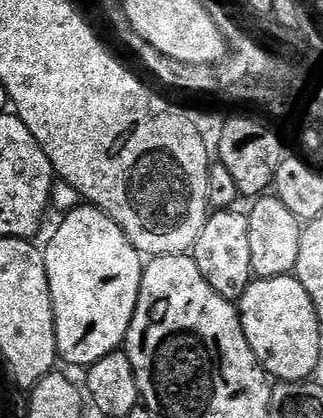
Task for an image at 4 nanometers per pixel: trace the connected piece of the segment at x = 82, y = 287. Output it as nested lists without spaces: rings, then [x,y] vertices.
[[[80,206],[59,221],[59,229],[52,234],[51,241],[45,244],[43,253],[49,274],[49,290],[55,303],[59,360],[67,364],[90,366],[124,347],[141,290],[145,260],[131,245],[121,226],[117,226],[117,222],[99,208]]]

